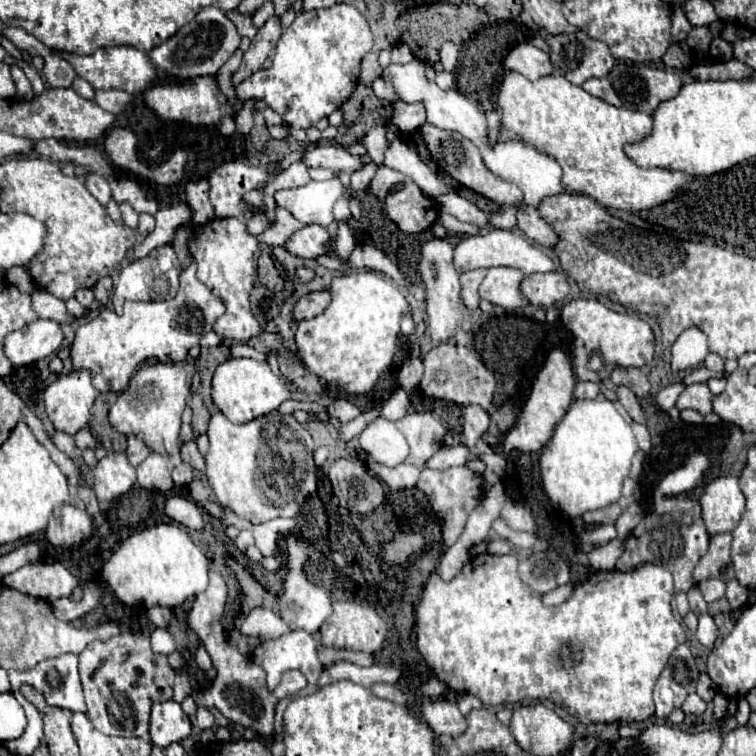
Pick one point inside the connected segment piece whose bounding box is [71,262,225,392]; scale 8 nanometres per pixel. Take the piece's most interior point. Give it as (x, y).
(110, 347)

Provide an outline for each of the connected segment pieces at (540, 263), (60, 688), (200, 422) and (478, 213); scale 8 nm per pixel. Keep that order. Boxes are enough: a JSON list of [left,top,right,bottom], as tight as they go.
[[453,230,555,274],[9,654,85,712],[191,394,211,436],[435,192,487,226]]

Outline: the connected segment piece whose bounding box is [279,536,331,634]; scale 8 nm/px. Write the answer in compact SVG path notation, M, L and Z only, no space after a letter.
M289 536L285 540L285 548L287 548L287 564L285 564L287 578L283 582L283 594L279 598L279 612L281 612L281 618L289 624L289 628L301 628L313 634L331 616L331 596L329 596L329 590L325 590L319 584L311 584L307 580L307 574L303 572L303 566L307 562L305 544Z

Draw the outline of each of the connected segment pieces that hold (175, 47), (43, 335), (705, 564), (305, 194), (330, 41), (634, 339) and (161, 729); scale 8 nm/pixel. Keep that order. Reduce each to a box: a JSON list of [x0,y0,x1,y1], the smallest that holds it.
[[147,6,241,78],[3,320,63,366],[693,534,735,584],[275,176,341,226],[235,4,373,128],[561,300,655,382],[151,700,191,748]]

